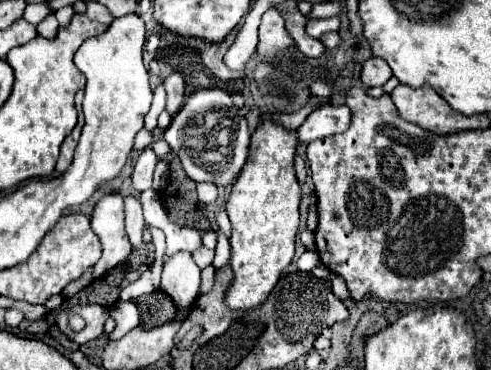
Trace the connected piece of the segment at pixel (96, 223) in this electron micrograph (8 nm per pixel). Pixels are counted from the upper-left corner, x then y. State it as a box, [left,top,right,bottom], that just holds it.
[91,193,131,279]

